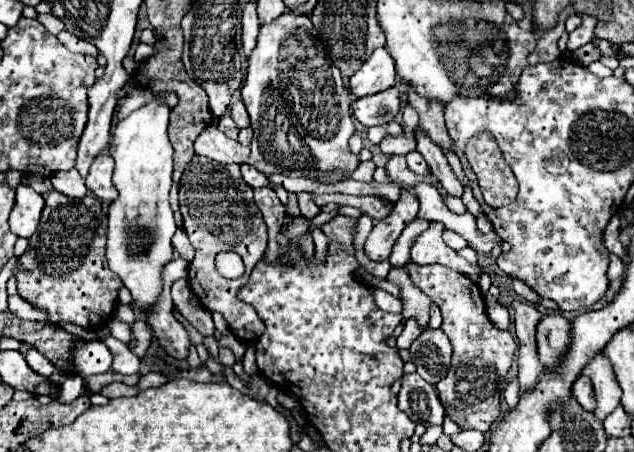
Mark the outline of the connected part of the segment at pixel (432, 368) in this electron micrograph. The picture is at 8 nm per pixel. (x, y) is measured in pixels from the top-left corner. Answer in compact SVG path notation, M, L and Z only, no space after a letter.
M423 330L423 334L411 344L411 362L417 366L417 374L431 384L437 384L445 372L449 370L451 362L451 342L437 330Z

